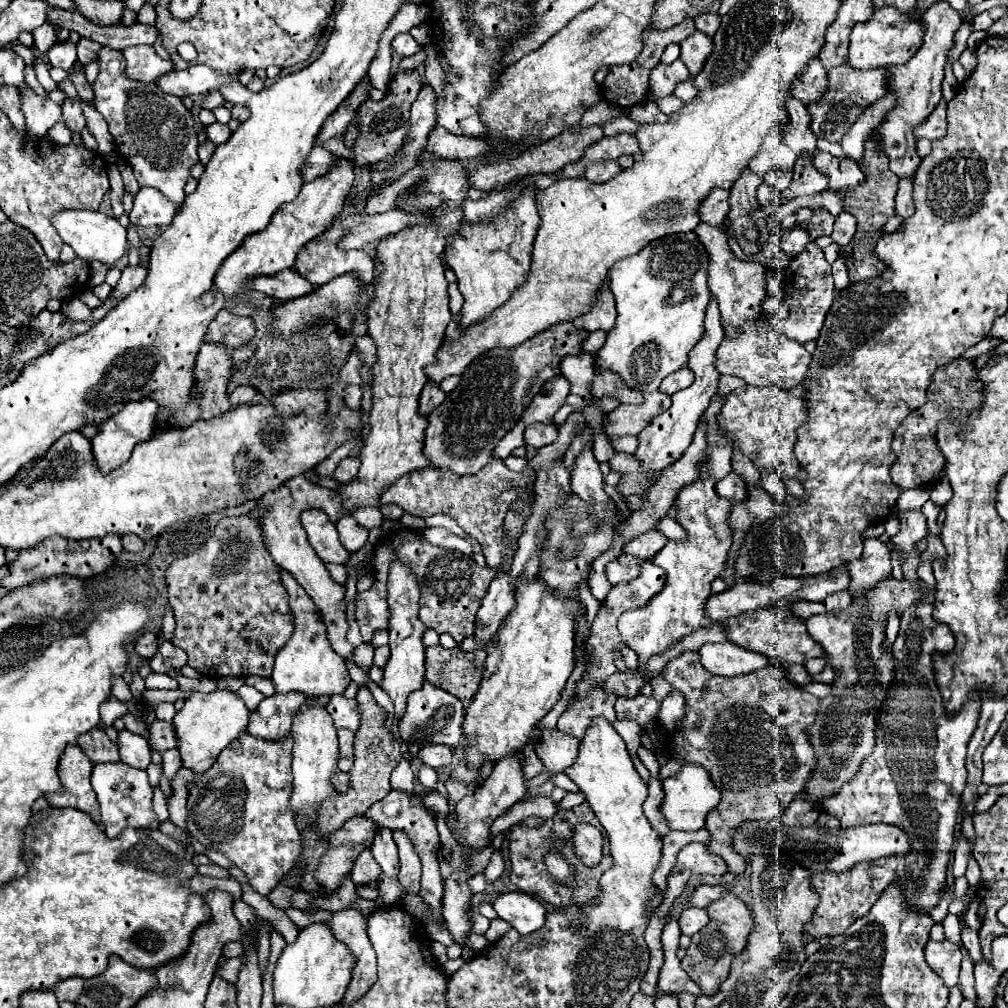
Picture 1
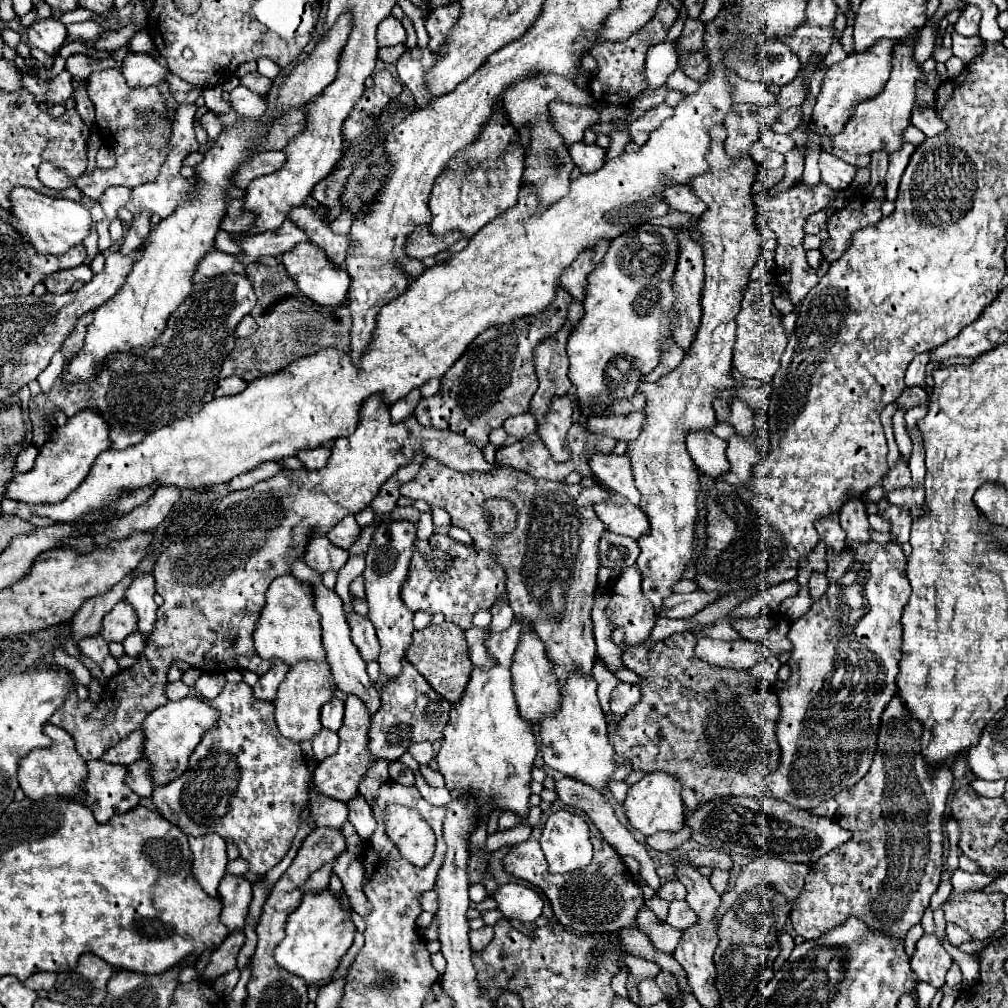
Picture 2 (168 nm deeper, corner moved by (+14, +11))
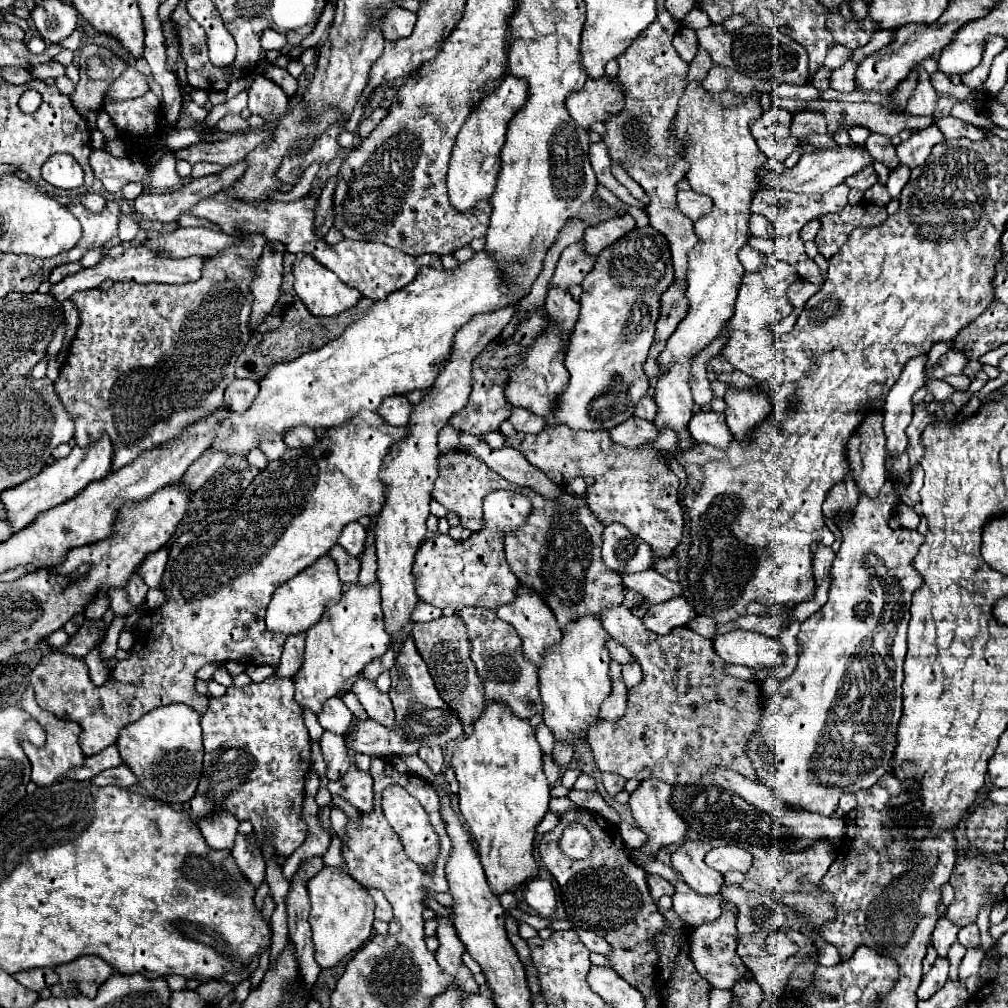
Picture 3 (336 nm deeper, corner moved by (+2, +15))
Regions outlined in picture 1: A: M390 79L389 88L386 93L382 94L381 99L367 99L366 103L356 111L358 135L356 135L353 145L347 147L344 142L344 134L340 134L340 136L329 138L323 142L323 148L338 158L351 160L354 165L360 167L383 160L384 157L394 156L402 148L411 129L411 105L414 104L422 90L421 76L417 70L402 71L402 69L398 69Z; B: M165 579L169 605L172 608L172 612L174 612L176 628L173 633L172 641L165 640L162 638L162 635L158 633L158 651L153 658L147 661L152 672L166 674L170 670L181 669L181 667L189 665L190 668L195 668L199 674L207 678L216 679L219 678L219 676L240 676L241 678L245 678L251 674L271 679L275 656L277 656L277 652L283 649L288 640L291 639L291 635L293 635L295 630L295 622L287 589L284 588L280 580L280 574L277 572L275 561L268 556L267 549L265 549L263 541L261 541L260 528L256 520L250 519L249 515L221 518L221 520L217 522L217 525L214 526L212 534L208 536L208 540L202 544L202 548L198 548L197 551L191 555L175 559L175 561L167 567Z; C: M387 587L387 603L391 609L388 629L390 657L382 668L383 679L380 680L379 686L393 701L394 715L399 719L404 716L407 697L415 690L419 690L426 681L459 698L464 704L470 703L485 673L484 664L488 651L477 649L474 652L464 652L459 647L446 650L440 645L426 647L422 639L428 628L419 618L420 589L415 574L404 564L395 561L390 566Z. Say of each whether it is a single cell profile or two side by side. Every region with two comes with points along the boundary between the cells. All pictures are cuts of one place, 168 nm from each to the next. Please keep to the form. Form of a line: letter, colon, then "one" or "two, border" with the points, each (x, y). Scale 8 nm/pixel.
A: one
B: two, border (172, 641), (173, 644), (180, 647), (186, 653), (187, 664)
C: two, border (426, 647), (424, 661), (424, 677), (426, 680)

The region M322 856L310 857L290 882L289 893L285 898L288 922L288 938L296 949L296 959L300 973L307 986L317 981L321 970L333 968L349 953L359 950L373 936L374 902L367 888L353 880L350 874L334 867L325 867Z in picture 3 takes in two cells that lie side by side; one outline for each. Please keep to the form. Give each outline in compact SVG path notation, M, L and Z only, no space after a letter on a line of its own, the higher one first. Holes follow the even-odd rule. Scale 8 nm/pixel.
M322 856L310 857L301 864L301 868L290 882L289 893L285 898L286 916L288 922L288 938L292 940L296 949L296 959L300 973L307 986L317 981L319 967L314 956L314 944L308 915L310 913L310 899L307 881L313 878L324 867Z
M323 867L313 878L307 881L310 899L308 920L314 944L314 956L322 970L333 968L349 953L359 950L373 936L374 902L367 888L353 880L350 874L334 867Z

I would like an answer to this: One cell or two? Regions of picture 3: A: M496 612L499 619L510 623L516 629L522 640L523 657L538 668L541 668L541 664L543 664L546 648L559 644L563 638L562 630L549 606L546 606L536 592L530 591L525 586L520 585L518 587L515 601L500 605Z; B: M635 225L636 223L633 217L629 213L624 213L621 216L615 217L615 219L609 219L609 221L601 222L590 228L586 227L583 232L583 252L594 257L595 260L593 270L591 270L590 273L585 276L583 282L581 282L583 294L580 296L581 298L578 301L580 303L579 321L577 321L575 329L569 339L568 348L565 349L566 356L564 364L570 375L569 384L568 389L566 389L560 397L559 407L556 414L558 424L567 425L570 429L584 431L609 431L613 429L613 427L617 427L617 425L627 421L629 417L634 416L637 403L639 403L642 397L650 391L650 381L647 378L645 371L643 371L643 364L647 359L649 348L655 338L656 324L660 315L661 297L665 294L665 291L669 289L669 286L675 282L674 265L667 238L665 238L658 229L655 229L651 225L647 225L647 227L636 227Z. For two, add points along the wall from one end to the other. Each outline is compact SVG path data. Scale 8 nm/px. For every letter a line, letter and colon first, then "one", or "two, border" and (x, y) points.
A: one
B: two, border (635, 227), (609, 244), (596, 258)

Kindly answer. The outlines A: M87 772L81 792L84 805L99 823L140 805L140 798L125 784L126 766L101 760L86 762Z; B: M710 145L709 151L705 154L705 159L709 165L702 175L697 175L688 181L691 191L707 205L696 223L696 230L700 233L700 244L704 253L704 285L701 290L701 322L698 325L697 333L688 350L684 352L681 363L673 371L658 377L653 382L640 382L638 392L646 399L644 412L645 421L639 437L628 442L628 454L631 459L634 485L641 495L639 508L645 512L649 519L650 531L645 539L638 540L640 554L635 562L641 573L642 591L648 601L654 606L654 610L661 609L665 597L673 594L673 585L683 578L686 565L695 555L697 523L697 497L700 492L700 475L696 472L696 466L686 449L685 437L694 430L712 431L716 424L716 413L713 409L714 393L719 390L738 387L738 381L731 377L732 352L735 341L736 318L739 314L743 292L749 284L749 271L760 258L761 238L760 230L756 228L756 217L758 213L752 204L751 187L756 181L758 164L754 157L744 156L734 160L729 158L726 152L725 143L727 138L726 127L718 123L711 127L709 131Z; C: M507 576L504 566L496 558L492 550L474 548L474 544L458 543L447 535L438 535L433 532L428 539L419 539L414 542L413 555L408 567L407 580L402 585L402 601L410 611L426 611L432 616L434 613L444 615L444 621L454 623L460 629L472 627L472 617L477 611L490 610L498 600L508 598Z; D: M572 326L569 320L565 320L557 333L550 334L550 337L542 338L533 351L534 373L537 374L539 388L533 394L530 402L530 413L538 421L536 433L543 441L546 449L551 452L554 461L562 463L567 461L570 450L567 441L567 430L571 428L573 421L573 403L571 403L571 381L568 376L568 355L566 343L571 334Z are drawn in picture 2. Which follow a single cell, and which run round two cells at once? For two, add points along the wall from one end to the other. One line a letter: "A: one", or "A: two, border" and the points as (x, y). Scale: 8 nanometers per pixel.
A: one
B: one
C: one
D: two, border (569, 395), (567, 393), (555, 395), (551, 399), (540, 422)

